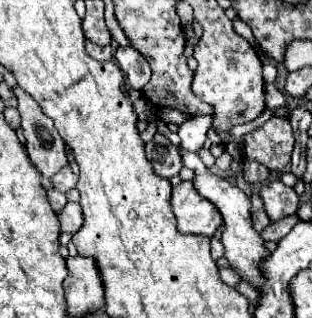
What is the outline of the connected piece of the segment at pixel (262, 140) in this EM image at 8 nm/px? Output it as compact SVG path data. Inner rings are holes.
M273 117L261 129L245 135L245 159L255 159L271 171L283 173L293 151L293 131L287 117Z

